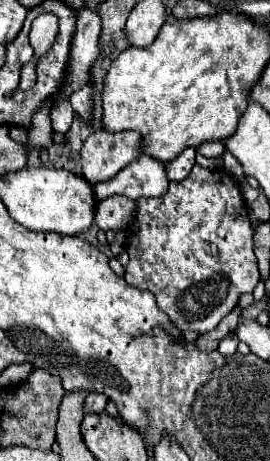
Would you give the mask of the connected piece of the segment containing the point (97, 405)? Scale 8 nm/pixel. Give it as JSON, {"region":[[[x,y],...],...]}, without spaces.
{"region":[[[90,393],[86,397],[86,403],[84,403],[84,415],[92,415],[92,413],[102,413],[104,407],[106,407],[108,399],[102,395],[102,393]]]}

